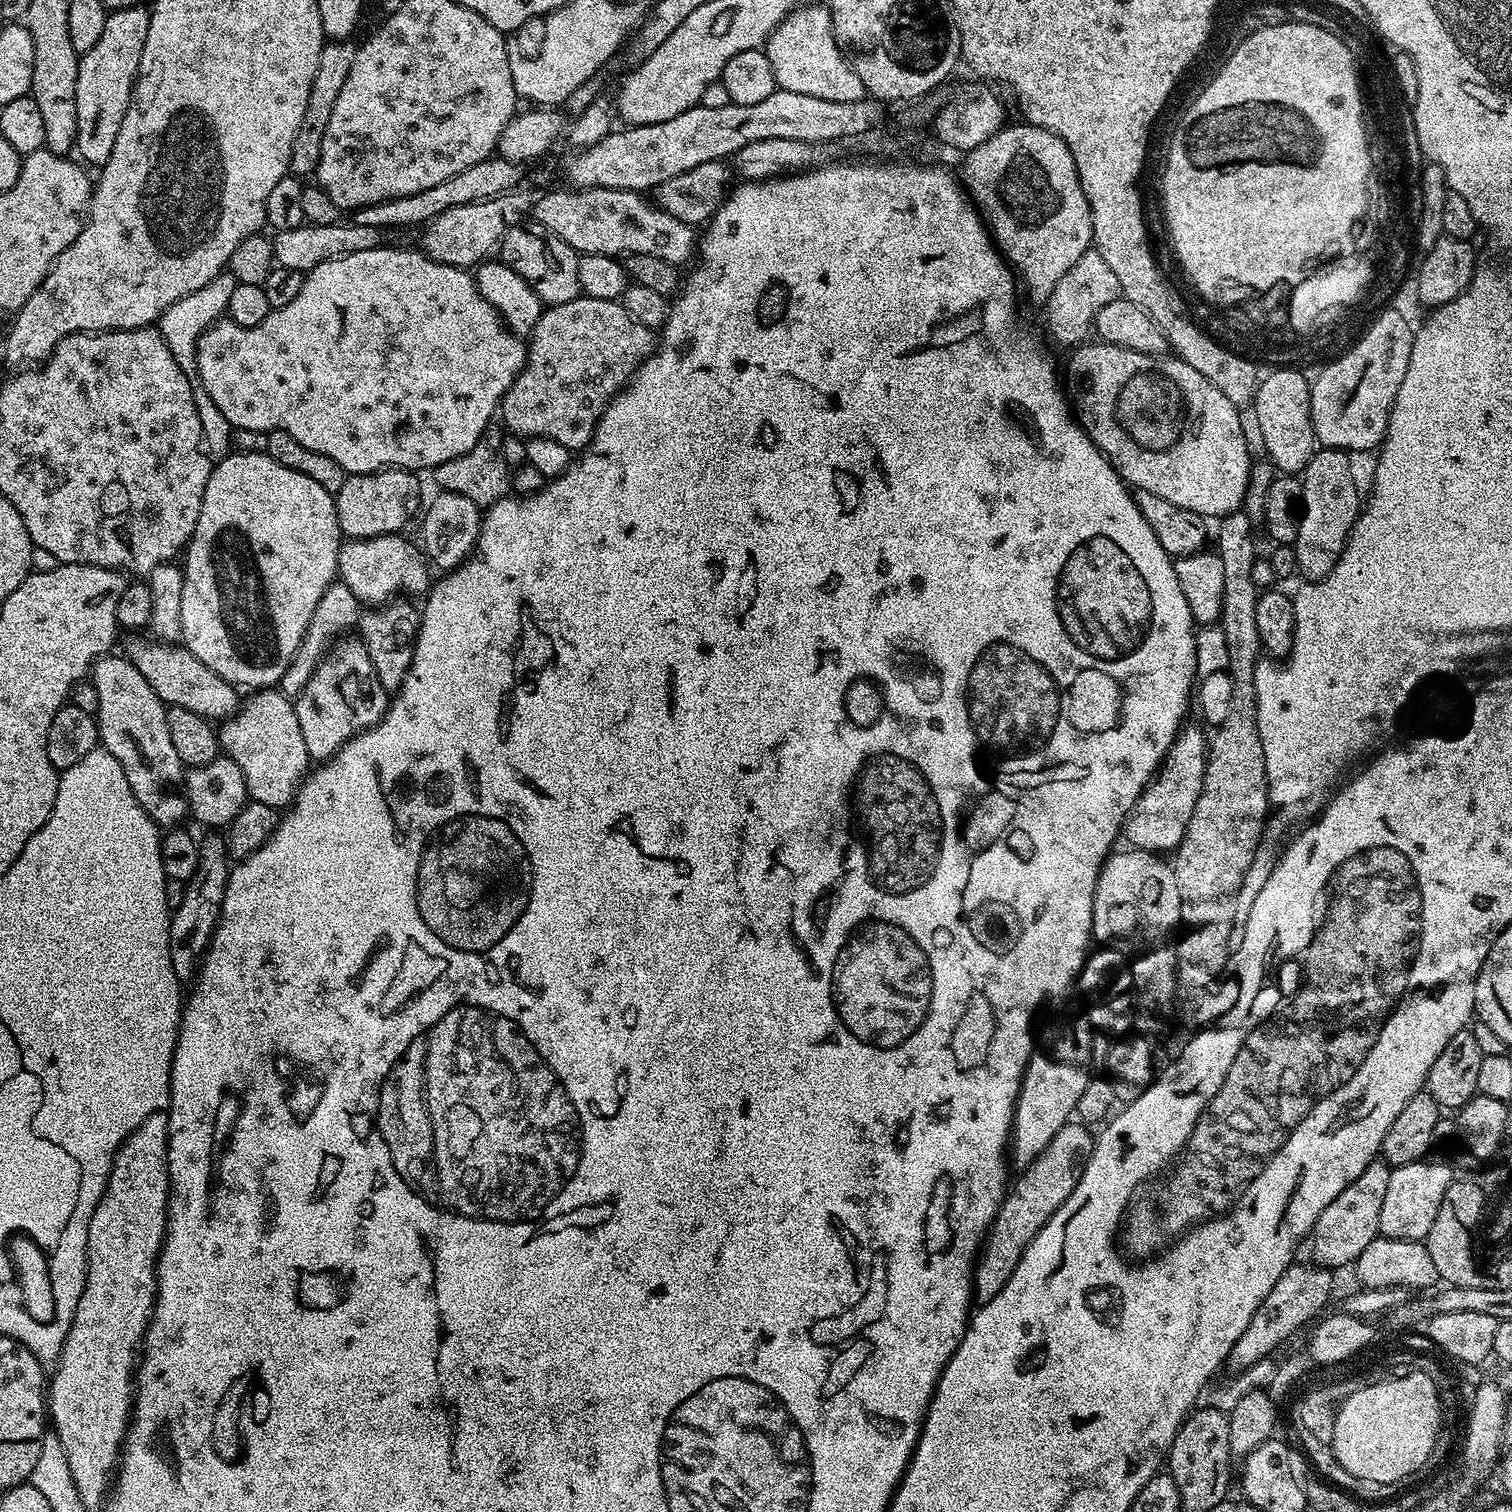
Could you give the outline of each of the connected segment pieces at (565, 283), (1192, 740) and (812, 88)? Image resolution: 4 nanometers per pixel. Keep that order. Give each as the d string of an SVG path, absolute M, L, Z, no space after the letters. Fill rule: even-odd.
M517 226L508 229L504 239L498 245L499 259L503 260L514 274L526 278L526 282L538 294L538 298L548 306L570 302L574 297L581 295L578 282L578 262L580 256L562 238L550 234L544 228L531 226L524 228Z
M1181 727L1176 741L1164 756L1163 762L1156 769L1155 776L1144 787L1144 792L1136 800L1136 805L1124 821L1123 835L1128 835L1128 844L1141 848L1144 852L1157 854L1171 853L1182 842L1186 826L1190 823L1190 814L1194 814L1194 802L1202 794L1204 777L1204 758L1208 754L1205 729ZM1168 852L1168 853L1164 853Z
M805 3L793 10L777 28L768 35L766 55L777 88L785 88L794 94L810 94L813 98L826 98L826 102L858 102L865 99L866 89L862 78L852 72L848 59L840 52L834 38L831 7Z

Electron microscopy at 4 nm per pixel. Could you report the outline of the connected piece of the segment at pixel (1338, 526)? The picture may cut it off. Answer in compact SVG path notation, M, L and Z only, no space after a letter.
M1320 448L1312 453L1310 462L1304 467L1300 485L1300 521L1296 550L1296 571L1308 582L1325 580L1334 570L1338 558L1348 541L1354 522L1362 511L1362 492L1356 485L1356 476L1352 473L1349 453L1336 448Z

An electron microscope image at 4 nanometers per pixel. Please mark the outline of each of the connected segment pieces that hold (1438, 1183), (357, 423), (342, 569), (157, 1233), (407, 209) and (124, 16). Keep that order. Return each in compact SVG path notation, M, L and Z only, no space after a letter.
M1425 1158L1415 1160L1406 1166L1392 1168L1390 1183L1386 1186L1386 1199L1382 1201L1382 1215L1378 1217L1380 1235L1395 1240L1427 1241L1430 1226L1434 1226L1434 1217L1438 1215L1438 1206L1442 1206L1442 1197L1451 1186L1454 1172L1440 1160Z
M381 246L362 250L358 254L346 254L337 260L314 266L314 270L305 275L302 290L298 290L298 298L294 298L294 302L289 302L285 308L269 312L268 317L258 326L243 328L238 326L238 322L227 318L217 320L198 338L195 375L200 376L199 387L210 394L210 402L214 402L214 406L226 414L226 422L230 422L233 429L267 433L286 430L286 434L290 434L290 438L298 438L306 450L318 450L318 454L334 458L334 462L338 462L345 473L366 474L380 472L384 468L433 470L450 459L466 454L493 423L500 400L524 369L527 357L525 341L515 336L494 305L482 298L471 271L431 260L420 250L399 252L396 248Z
M393 534L391 536L375 536L365 540L345 539L338 550L338 573L339 583L350 586L350 594L360 601L364 606L379 606L388 603L389 600L399 597L401 594L412 594L408 592L427 593L430 587L428 572L430 573L430 564L423 551L416 548L408 540L403 540L403 535Z
M167 1111L155 1112L138 1126L138 1130L131 1132L116 1151L112 1160L112 1169L104 1187L102 1198L94 1210L88 1223L88 1273L82 1290L82 1298L78 1302L78 1310L72 1319L64 1349L60 1352L60 1359L50 1376L50 1387L46 1392L46 1408L50 1413L50 1424L56 1437L62 1442L62 1450L66 1450L66 1462L70 1462L70 1475L74 1478L74 1486L78 1486L78 1494L89 1510L96 1510L105 1503L114 1477L118 1471L118 1461L124 1447L124 1436L128 1433L128 1425L134 1403L134 1373L138 1367L138 1357L144 1347L144 1335L148 1329L148 1322L152 1318L152 1308L156 1305L156 1259L160 1257L160 1248L164 1244L164 1232L168 1228L168 1114Z
M489 158L470 166L470 170L461 170L460 173L454 174L454 178L446 178L446 182L438 182L438 186L430 186L430 190L420 190L418 194L410 194L406 198L394 198L365 208L357 208L351 213L350 220L358 226L374 226L381 230L412 228L415 224L424 226L428 221L438 218L438 214L454 206L492 200L503 192L511 192L521 183L520 172L522 168L519 164L511 164L509 160Z
M147 7L109 11L106 27L102 29L97 44L80 56L76 87L78 134L75 151L80 152L79 159L85 165L103 166L114 150L114 138L118 138L118 130L122 130L122 118L126 118L126 110L130 106L138 66L142 62L142 46L149 30L150 12Z

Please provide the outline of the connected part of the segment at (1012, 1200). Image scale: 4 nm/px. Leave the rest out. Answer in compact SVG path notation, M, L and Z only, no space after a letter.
M1079 1122L1064 1124L1050 1140L1050 1146L1046 1146L1046 1150L1021 1171L1024 1173L1017 1180L1015 1177L1011 1181L972 1274L972 1295L977 1305L990 1302L990 1298L994 1298L998 1290L1010 1282L1010 1274L1014 1274L1026 1246L1078 1186L1095 1145L1096 1136L1089 1125Z

